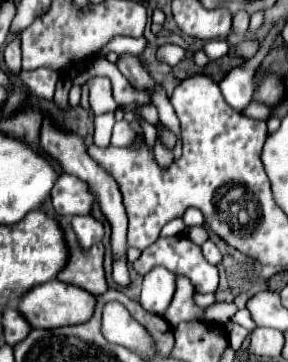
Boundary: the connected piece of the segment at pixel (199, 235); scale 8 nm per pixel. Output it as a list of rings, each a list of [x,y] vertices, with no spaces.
[[[192,226],[186,230],[186,236],[196,242],[196,244],[204,244],[208,240],[208,234],[206,234],[206,228],[204,226]]]

